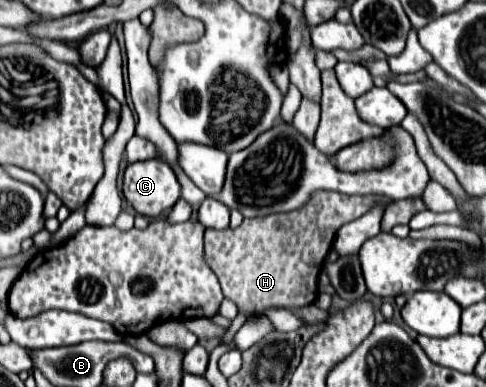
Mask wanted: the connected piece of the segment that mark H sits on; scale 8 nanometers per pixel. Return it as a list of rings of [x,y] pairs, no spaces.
[[[318,191],[298,211],[244,219],[240,223],[240,227],[236,227],[236,229],[224,229],[224,231],[206,229],[206,233],[204,233],[206,263],[216,273],[216,277],[218,277],[218,281],[222,285],[224,297],[234,301],[238,311],[246,313],[248,317],[260,317],[260,315],[266,315],[272,309],[288,309],[288,307],[312,305],[316,295],[318,295],[318,275],[324,269],[324,257],[332,247],[336,231],[344,223],[350,223],[350,221],[358,219],[360,215],[364,215],[380,199],[390,203],[390,199],[376,197],[376,195],[350,197],[350,195],[332,193],[332,191]]]

